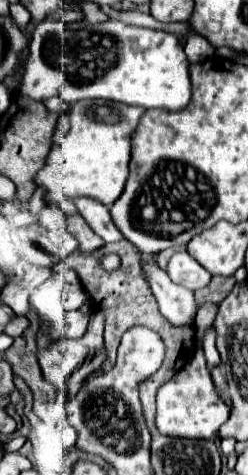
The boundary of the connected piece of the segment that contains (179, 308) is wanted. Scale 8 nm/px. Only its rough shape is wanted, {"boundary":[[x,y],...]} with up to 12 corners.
{"boundary":[[154,261],[144,277],[160,313],[172,325],[190,325],[194,293],[172,283]]}

